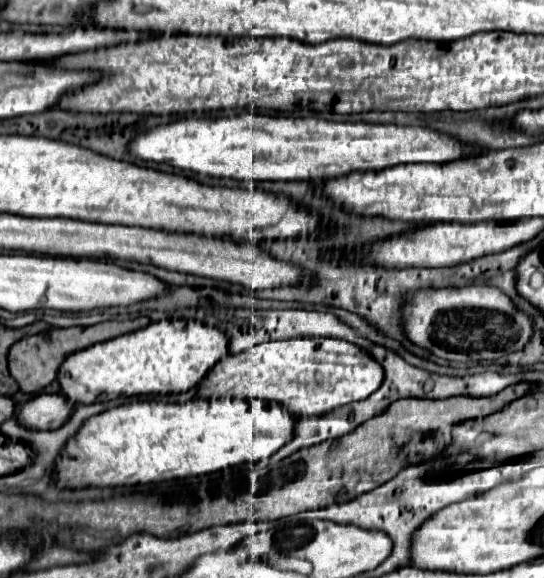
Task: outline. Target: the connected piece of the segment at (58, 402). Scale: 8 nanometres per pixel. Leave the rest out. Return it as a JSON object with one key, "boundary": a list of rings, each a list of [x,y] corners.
{"boundary":[[[40,394],[18,408],[16,420],[28,430],[56,430],[70,418],[72,412],[74,406],[70,406],[64,396]]]}

